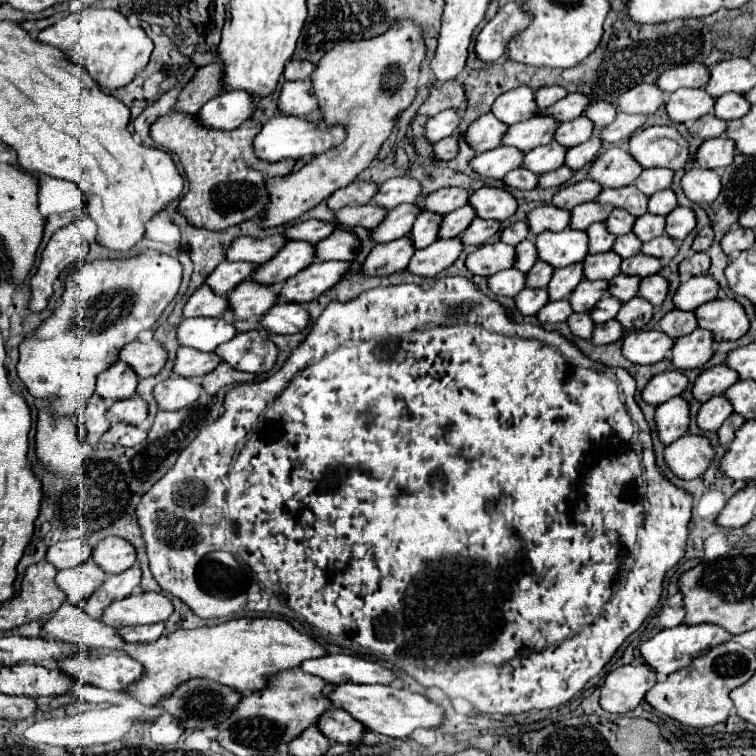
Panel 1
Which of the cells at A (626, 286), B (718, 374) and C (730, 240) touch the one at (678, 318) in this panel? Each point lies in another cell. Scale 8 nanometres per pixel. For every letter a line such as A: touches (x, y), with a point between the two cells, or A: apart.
A: apart
B: apart
C: apart

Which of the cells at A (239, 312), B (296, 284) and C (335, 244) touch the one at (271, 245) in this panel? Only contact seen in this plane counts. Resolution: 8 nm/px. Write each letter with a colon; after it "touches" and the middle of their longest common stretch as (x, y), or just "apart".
A: apart
B: apart
C: apart

